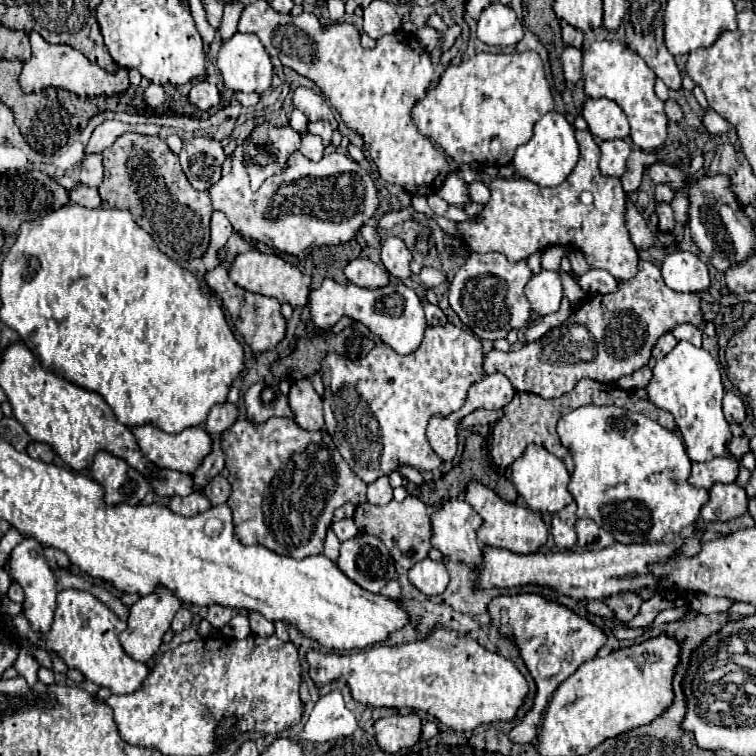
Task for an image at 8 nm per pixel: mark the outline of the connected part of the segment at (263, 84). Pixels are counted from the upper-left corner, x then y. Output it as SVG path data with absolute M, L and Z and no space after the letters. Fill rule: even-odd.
M235 33L231 41L225 41L219 55L217 55L217 67L223 75L225 87L233 91L243 91L243 93L265 93L271 89L271 79L273 79L273 63L269 53L265 51L263 43L253 35L253 33Z

